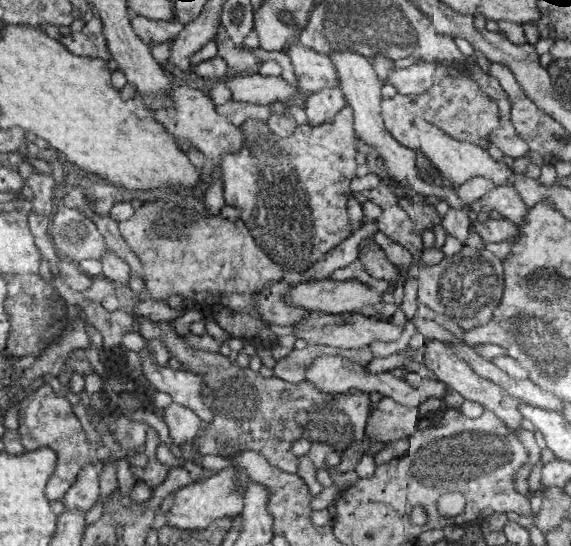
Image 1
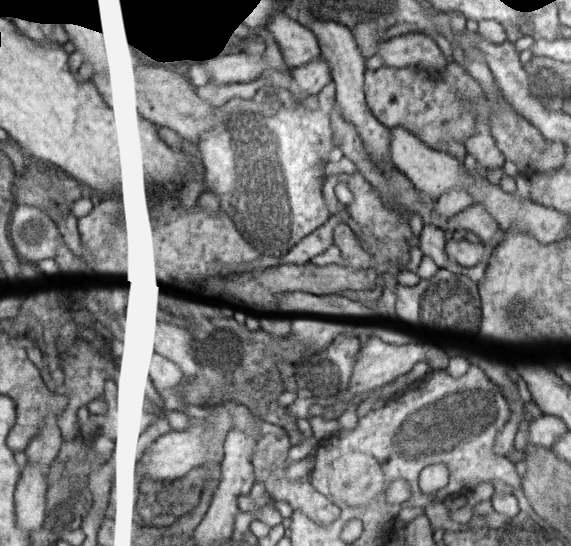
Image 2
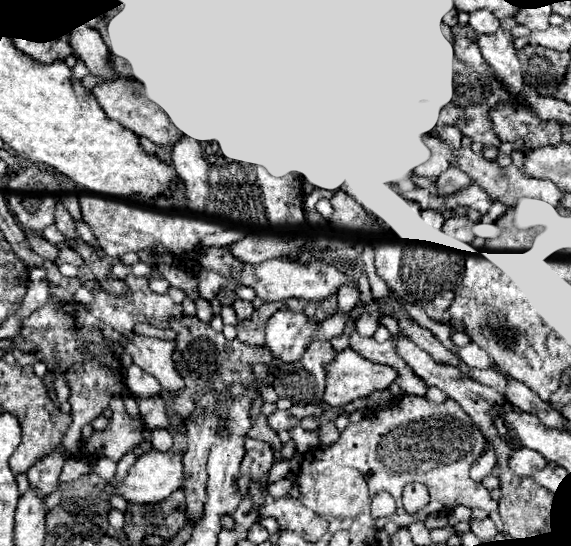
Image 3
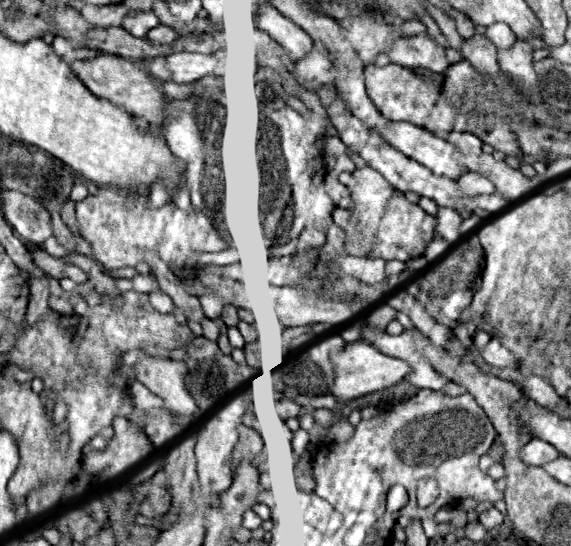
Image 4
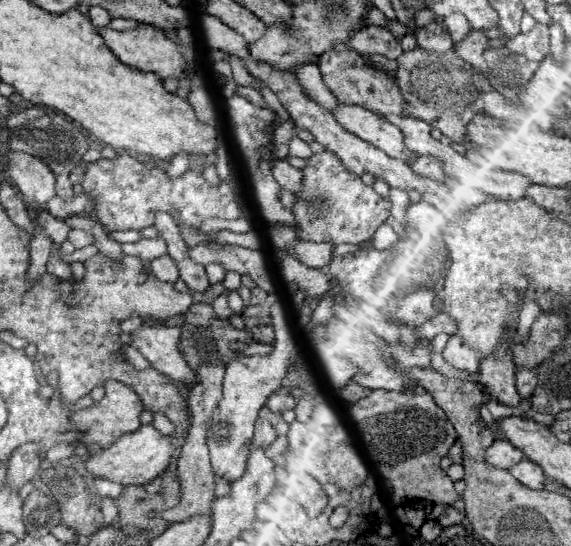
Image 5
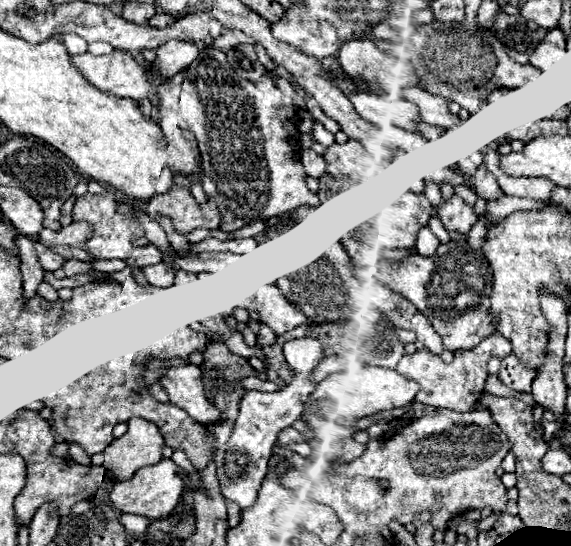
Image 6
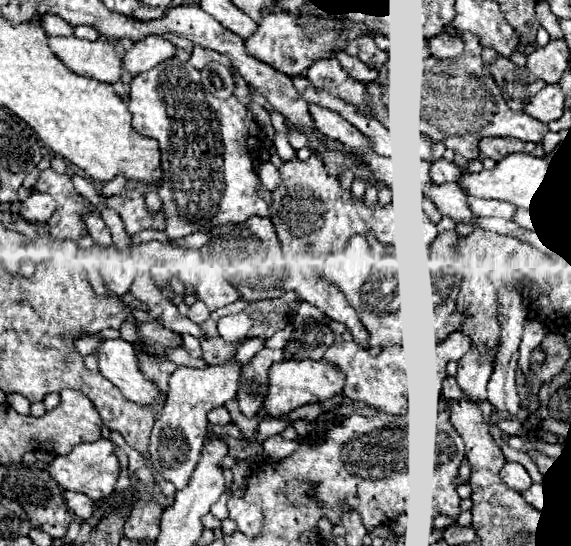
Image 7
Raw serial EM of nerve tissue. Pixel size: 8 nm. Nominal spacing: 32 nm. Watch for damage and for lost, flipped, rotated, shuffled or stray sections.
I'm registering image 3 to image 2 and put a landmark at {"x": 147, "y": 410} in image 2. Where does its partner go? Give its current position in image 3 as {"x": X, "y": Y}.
{"x": 129, "y": 427}

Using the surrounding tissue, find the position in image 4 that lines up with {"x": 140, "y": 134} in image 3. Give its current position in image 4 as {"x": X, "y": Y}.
{"x": 132, "y": 114}

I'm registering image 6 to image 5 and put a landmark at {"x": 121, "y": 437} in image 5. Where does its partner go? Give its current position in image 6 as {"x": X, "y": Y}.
{"x": 143, "y": 468}

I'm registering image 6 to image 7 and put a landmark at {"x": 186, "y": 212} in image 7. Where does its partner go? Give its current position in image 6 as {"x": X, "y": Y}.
{"x": 234, "y": 208}

